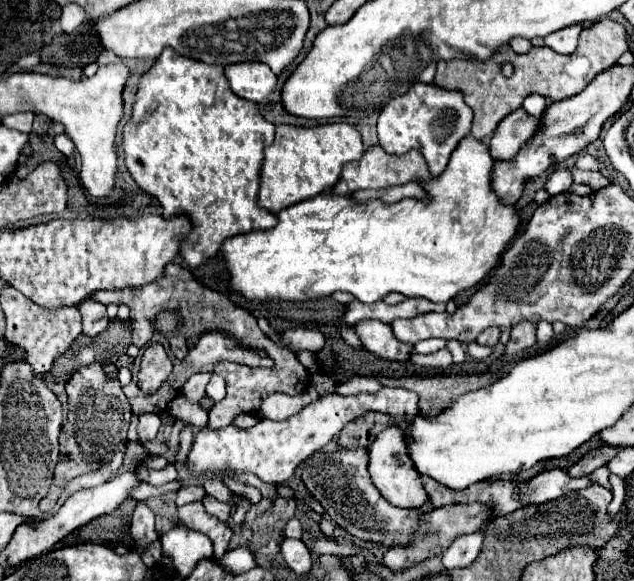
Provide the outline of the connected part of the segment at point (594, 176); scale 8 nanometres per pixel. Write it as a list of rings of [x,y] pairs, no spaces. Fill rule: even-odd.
[[[572,167],[570,171],[574,175],[574,183],[588,185],[588,187],[592,187],[592,191],[598,191],[602,187],[612,185],[612,181],[604,173],[600,173],[600,171],[580,171],[578,167]]]

